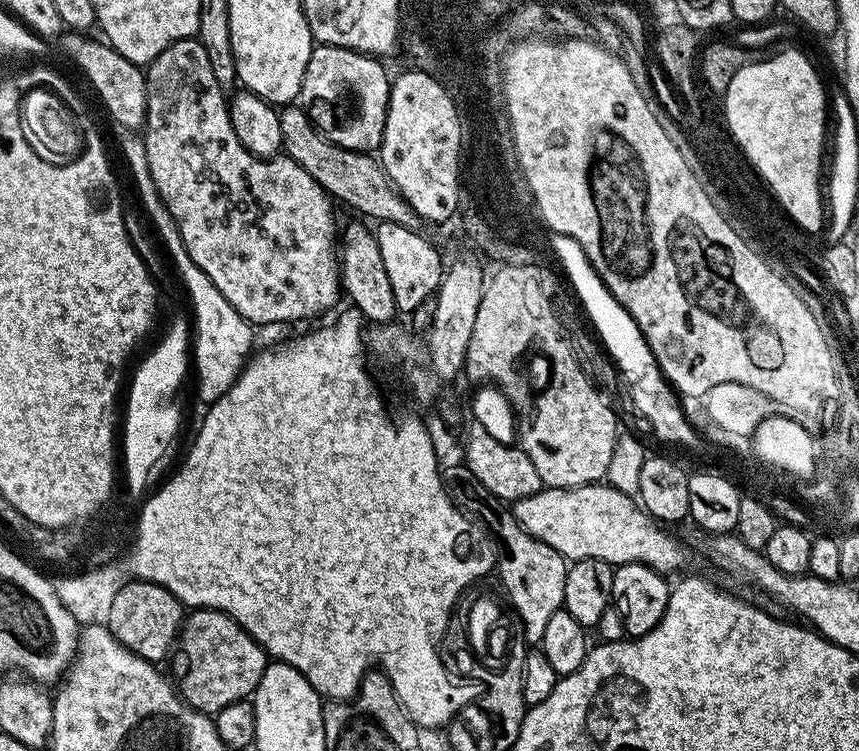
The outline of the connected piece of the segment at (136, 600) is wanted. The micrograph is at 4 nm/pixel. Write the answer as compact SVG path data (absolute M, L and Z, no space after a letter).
M135 578L115 595L106 619L110 634L134 654L144 660L160 662L173 651L181 627L186 619L185 605L161 584Z

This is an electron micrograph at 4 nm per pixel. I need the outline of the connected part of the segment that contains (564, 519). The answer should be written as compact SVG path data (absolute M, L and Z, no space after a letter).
M607 482L583 484L577 488L541 488L538 494L522 498L511 505L519 524L542 542L564 557L565 561L601 560L613 566L622 564L648 564L654 570L673 574L688 564L688 548L676 536L671 536L667 527L653 520L633 497L622 494L622 490L613 488Z

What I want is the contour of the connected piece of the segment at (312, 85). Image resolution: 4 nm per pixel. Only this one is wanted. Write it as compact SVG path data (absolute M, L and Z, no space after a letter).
M333 44L313 47L298 103L331 144L369 154L379 149L386 126L390 87L390 76L384 73L380 64L383 63L377 57L352 48L339 48Z

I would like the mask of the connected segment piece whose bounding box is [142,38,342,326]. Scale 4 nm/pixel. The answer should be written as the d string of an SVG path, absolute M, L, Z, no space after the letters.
M199 39L179 40L174 42L158 58L154 58L146 68L146 94L148 105L146 106L146 118L142 129L142 139L146 150L146 162L150 170L150 178L154 178L154 186L158 190L161 202L172 215L172 221L176 223L176 229L180 231L182 242L186 250L200 269L208 275L210 282L238 310L238 314L253 326L259 324L286 324L290 320L306 320L310 316L316 316L327 308L336 304L336 299L342 296L340 281L340 266L338 263L338 226L336 228L336 216L332 213L333 197L321 186L298 162L294 162L288 156L277 154L267 158L256 156L242 142L238 142L238 134L234 134L234 126L230 122L230 114L226 107L226 94L218 86L214 78L214 69L210 67L210 58L206 58L206 50L200 45Z

